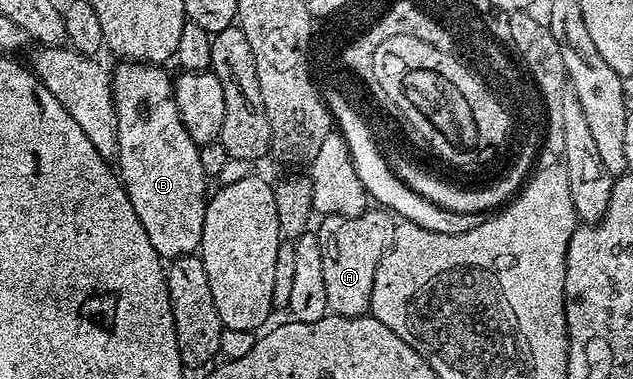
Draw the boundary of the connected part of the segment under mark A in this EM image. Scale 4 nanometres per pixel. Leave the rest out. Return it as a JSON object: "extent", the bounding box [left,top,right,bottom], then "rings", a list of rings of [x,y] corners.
{"extent":[317,208,396,318],"rings":[[[368,208],[361,212],[361,216],[329,216],[320,223],[317,233],[321,244],[327,309],[342,318],[364,317],[371,309],[377,268],[393,244],[396,219],[386,209]]]}

